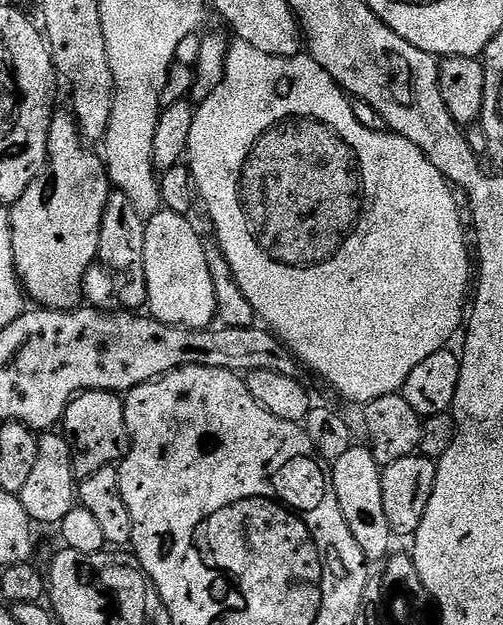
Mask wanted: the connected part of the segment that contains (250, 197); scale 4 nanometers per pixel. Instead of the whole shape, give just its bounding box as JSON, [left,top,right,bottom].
[188,40,472,403]

